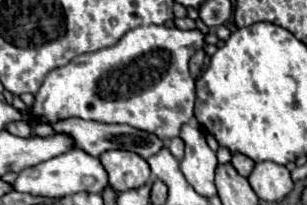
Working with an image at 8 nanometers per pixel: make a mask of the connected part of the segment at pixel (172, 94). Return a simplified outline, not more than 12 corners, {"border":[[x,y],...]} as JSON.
{"border":[[135,27],[45,77],[35,121],[193,119],[205,33]]}

